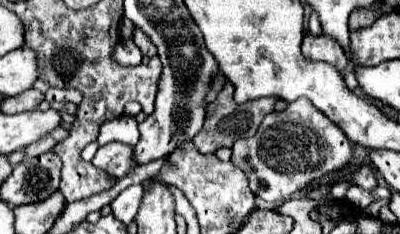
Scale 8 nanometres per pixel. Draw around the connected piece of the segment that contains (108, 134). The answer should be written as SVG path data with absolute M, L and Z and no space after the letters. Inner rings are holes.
M123 114L123 116L109 120L101 126L97 142L107 144L107 142L113 142L113 140L119 140L119 142L125 142L125 144L133 147L137 144L139 138L138 123L135 122L135 118Z

